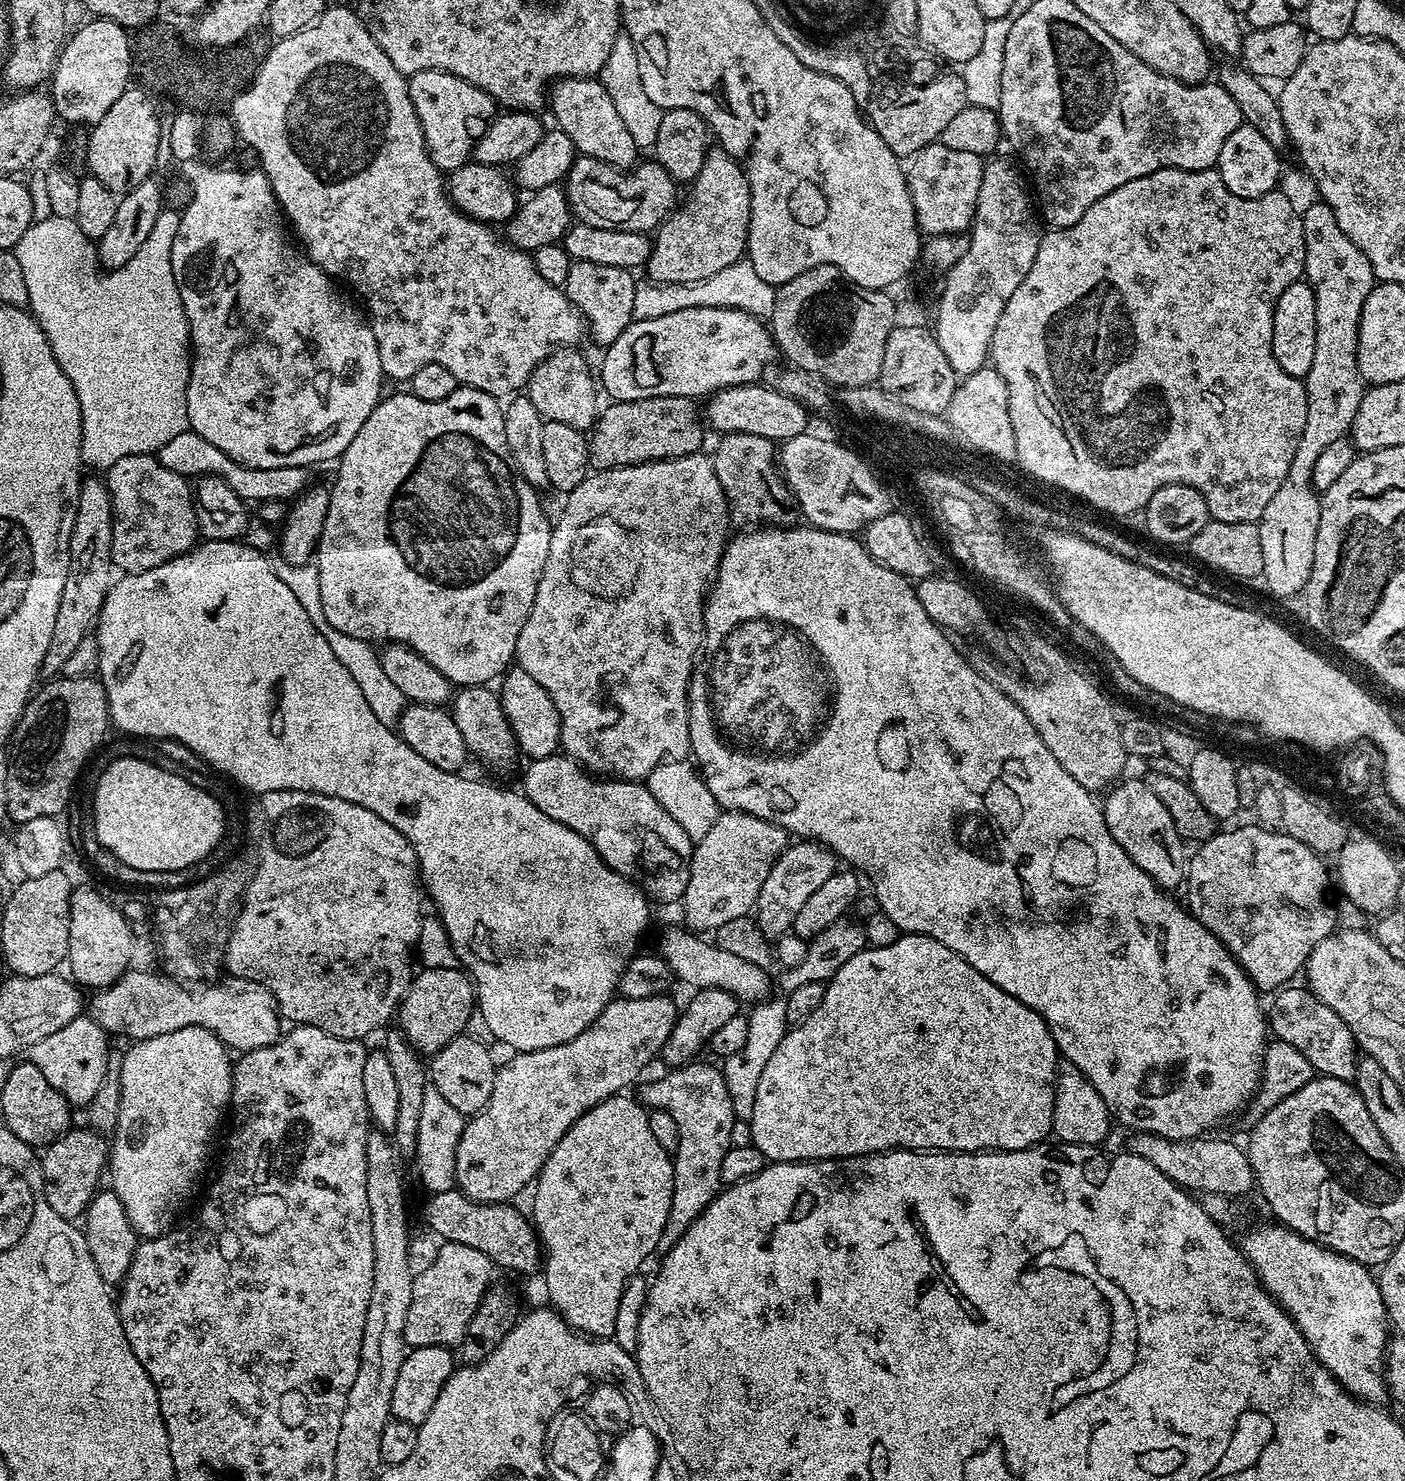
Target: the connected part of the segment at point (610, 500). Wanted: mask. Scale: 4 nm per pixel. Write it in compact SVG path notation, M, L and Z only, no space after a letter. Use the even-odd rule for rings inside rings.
M697 454L695 456L683 456L682 458L674 458L673 460L651 460L645 464L631 464L630 466L620 466L619 468L605 468L603 470L593 471L582 482L578 482L578 486L574 486L572 492L567 493L564 509L560 512L560 517L555 517L552 537L550 538L550 554L546 558L546 566L542 578L538 582L538 594L534 598L534 606L528 615L526 626L522 626L522 634L518 634L518 646L516 647L515 663L522 670L526 670L526 674L530 674L530 678L534 678L534 682L538 682L538 686L542 686L550 694L550 698L554 698L554 706L558 706L560 711L560 742L563 751L571 756L577 764L583 766L589 773L599 774L604 778L616 777L621 780L634 780L637 782L647 781L648 776L658 766L662 766L666 762L678 762L679 760L688 760L692 747L690 746L690 714L688 713L688 683L692 681L692 669L698 659L698 653L704 647L704 601L713 584L710 578L716 578L714 566L720 566L720 559L724 557L724 549L728 547L730 539L730 531L728 532L728 520L730 521L730 501L725 494L720 482L715 466L712 465L711 459L707 455ZM686 548L686 558L694 560L690 562L690 570L684 570L684 556L680 554ZM700 550L706 550L704 554L708 554L706 558L706 566L698 564L698 554ZM670 580L678 580L676 584L684 584L682 590L680 586L670 588Z

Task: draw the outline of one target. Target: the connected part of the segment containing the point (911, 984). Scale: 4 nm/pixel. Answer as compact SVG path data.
M915 934L897 935L897 940L880 944L877 948L866 946L842 970L838 970L824 984L824 997L818 1002L818 1010L806 1018L806 1022L789 1027L784 1033L778 1050L770 1054L766 1070L758 1081L758 1094L754 1094L754 1114L751 1143L763 1154L765 1161L790 1164L839 1160L850 1156L870 1156L874 1152L893 1150L943 1150L945 1152L1017 1152L1023 1148L1035 1148L1049 1139L1054 1118L1054 1094L1056 1093L1056 1065L1058 1053L1048 1024L1030 1006L1018 1002L1006 990L994 986L974 966L954 954L950 946L942 946L929 936Z

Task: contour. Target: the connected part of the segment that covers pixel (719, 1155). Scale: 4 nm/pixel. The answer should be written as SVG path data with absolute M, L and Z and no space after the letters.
M693 1062L684 1064L681 1068L673 1068L665 1071L665 1076L660 1076L657 1080L652 1080L649 1084L639 1085L640 1093L638 1099L641 1104L649 1109L665 1112L674 1118L674 1123L678 1126L678 1146L674 1153L674 1163L676 1166L676 1189L674 1198L670 1202L670 1214L666 1217L666 1226L662 1226L662 1238L658 1238L656 1252L663 1254L668 1252L686 1234L686 1230L695 1222L700 1215L714 1202L714 1198L722 1190L720 1175L722 1174L722 1158L734 1147L732 1140L732 1127L738 1124L734 1114L734 1106L730 1106L730 1090L726 1088L726 1078L719 1067L712 1064L700 1064Z

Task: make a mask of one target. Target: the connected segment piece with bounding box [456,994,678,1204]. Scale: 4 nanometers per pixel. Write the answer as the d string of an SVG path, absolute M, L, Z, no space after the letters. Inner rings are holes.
M671 995L651 996L650 998L634 998L626 1000L623 998L614 998L602 1010L602 1014L598 1014L598 1018L586 1030L582 1030L582 1034L578 1034L578 1038L574 1038L570 1042L562 1042L562 1046L550 1046L546 1050L534 1050L533 1052L518 1052L509 1055L509 1060L505 1064L501 1063L496 1070L494 1078L494 1094L490 1094L490 1102L486 1102L486 1106L482 1111L477 1112L465 1123L462 1130L462 1138L458 1142L458 1154L456 1155L456 1183L459 1191L463 1192L472 1200L477 1200L480 1204L503 1204L505 1202L515 1201L516 1195L523 1190L524 1187L531 1185L536 1177L540 1175L542 1166L546 1162L546 1158L554 1150L554 1146L558 1146L558 1142L566 1134L566 1130L570 1130L570 1126L574 1126L574 1122L578 1118L582 1118L582 1114L586 1114L589 1108L598 1106L598 1102L602 1102L611 1096L621 1095L632 1083L635 1085L641 1079L640 1075L644 1072L644 1067L651 1062L652 1059L659 1057L664 1050L664 1043L668 1035L672 1033L672 1027L676 1025L678 1015L678 1004L671 1000Z

